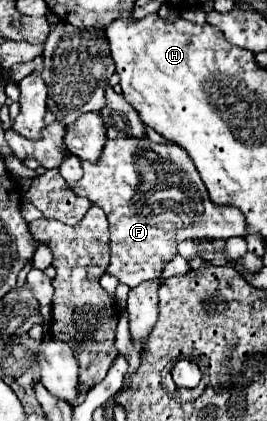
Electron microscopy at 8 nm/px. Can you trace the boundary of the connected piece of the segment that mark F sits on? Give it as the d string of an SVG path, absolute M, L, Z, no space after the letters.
M147 138L107 140L99 162L95 164L83 162L83 172L85 172L83 178L75 186L71 186L71 190L77 196L85 196L93 204L99 204L99 208L103 208L111 232L111 264L107 268L107 274L117 276L117 280L121 284L127 284L129 288L145 280L157 280L161 276L165 262L169 262L177 254L177 244L183 240L195 240L195 238L227 240L231 236L247 234L245 218L241 210L213 204L211 198L207 196L205 184L199 178L199 172L195 170L195 164L187 156L187 152L183 152L183 148L179 148L173 142L155 144Z

